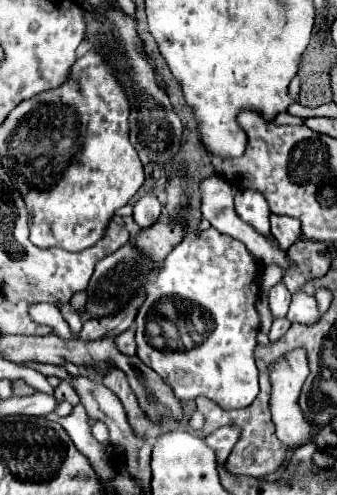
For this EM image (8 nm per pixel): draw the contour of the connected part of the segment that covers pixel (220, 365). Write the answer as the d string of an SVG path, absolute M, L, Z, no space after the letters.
M214 228L208 230L188 230L186 236L182 238L182 242L176 246L174 252L170 252L170 256L164 260L162 268L160 268L160 276L150 282L146 286L146 300L138 310L136 316L136 344L138 344L138 358L142 362L146 362L146 366L150 366L152 370L156 370L174 390L174 394L180 400L194 400L198 396L206 396L214 402L220 404L220 408L224 410L234 410L234 408L246 408L256 396L258 396L258 368L256 368L256 358L254 358L254 350L258 346L258 332L260 332L260 316L256 312L256 300L260 294L260 274L262 268L256 262L256 258L252 256L252 252L236 238L230 238L226 234L220 234Z

